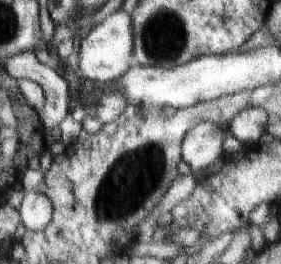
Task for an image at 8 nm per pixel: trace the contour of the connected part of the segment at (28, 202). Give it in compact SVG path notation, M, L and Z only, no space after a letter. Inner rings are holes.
M27 190L21 205L18 207L19 218L27 231L42 232L51 217L53 217L53 205L50 199L37 190Z

